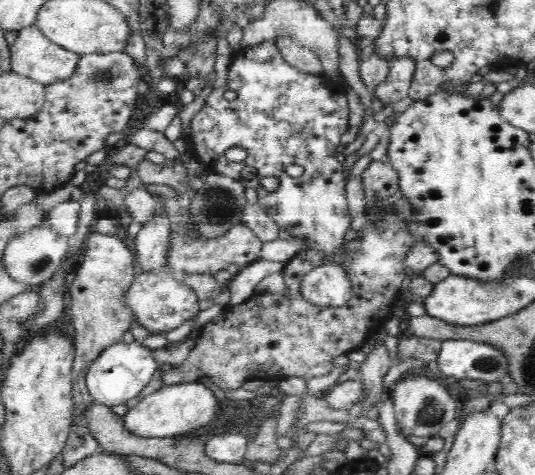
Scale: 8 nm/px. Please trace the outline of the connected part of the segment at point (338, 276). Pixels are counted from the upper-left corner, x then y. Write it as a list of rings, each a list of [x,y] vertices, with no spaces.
[[[334,262],[310,270],[303,276],[299,292],[307,303],[333,308],[346,305],[353,296],[347,275]]]

